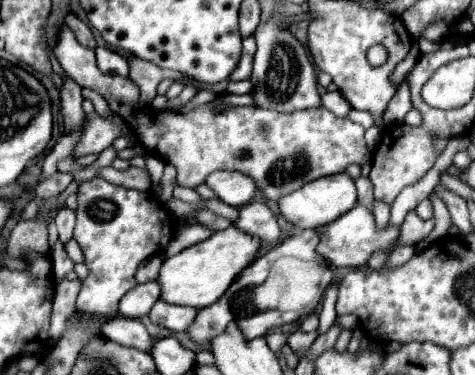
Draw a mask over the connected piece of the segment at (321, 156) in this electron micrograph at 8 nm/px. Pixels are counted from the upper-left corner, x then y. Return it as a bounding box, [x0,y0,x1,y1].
[54,26,370,200]

